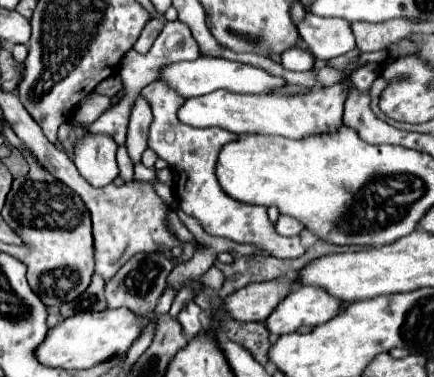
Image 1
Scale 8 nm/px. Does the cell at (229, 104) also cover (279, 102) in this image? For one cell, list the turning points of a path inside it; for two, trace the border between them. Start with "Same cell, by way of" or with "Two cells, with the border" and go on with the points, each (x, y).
Same cell, by way of (254, 102)

